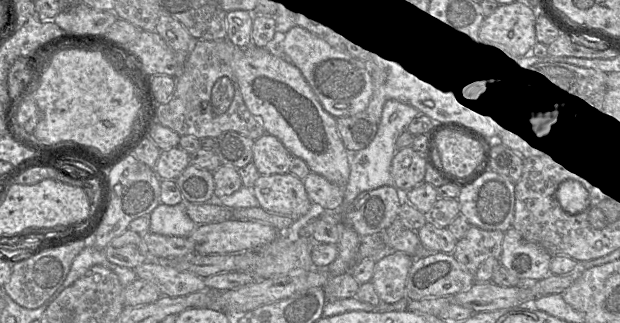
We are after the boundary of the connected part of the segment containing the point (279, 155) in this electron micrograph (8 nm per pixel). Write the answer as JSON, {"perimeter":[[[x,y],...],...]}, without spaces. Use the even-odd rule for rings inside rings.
{"perimeter":[[[264,133],[254,140],[252,162],[260,175],[288,173],[292,157],[289,150],[273,135]]]}

